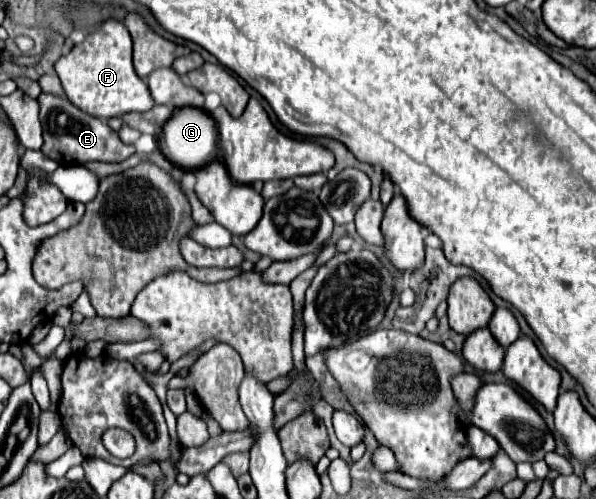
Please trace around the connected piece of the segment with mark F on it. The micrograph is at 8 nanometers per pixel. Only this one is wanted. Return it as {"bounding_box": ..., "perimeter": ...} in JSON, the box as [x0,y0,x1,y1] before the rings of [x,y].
{"bounding_box":[56,20,154,118],"perimeter":[[[106,20],[98,32],[76,44],[68,56],[56,62],[56,74],[68,100],[82,112],[96,118],[114,118],[126,112],[148,112],[154,100],[142,78],[132,68],[132,40],[126,26],[118,20]]]}

